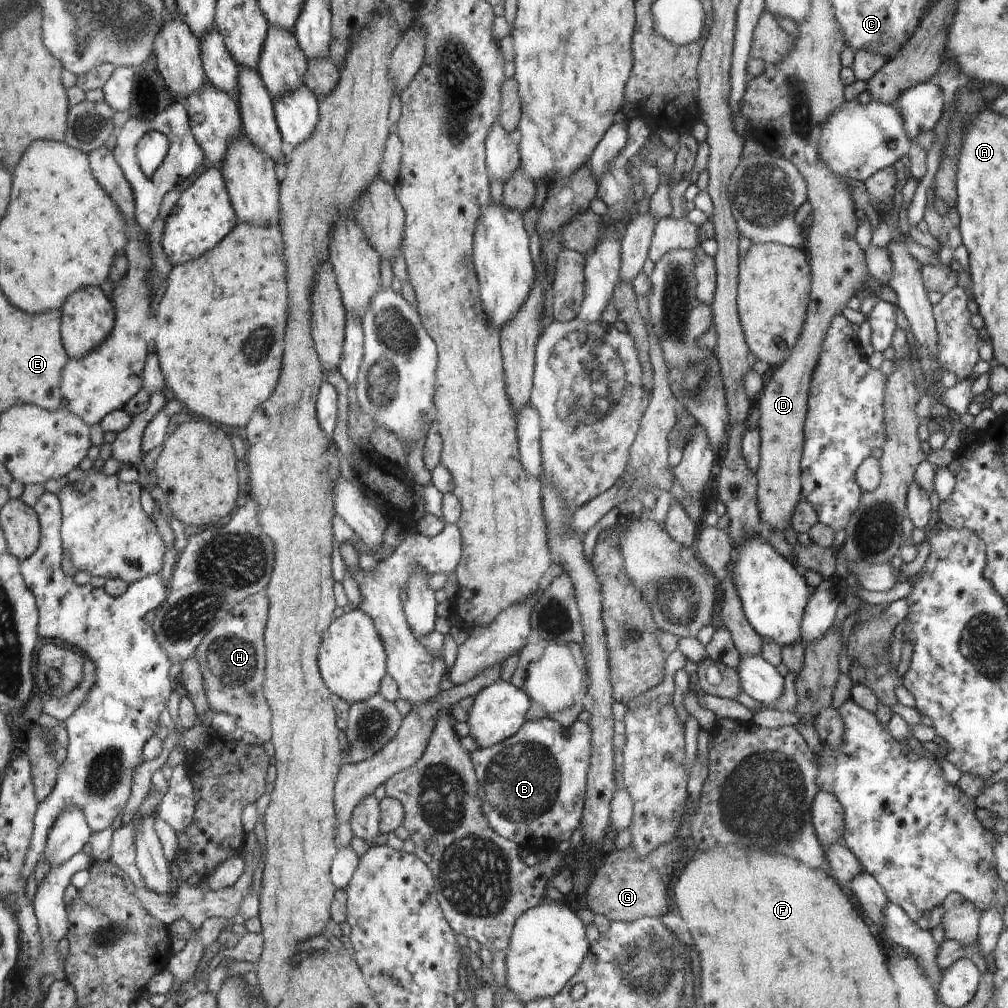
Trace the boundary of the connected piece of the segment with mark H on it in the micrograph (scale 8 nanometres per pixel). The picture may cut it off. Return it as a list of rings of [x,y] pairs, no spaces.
[[[264,593],[246,598],[219,620],[195,650],[209,706],[215,713],[232,714],[236,726],[255,734],[259,743],[272,738],[271,707],[262,692],[262,684],[265,684],[263,634],[269,608],[270,599]]]

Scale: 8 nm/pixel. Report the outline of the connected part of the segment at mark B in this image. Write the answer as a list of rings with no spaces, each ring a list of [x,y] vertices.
[[[551,718],[526,720],[510,740],[499,742],[487,749],[476,749],[471,754],[480,783],[483,814],[499,835],[513,840],[519,844],[520,849],[526,848],[534,853],[552,853],[560,842],[570,840],[572,832],[581,826],[591,753],[592,726],[588,722],[576,719],[570,726],[563,727]]]

